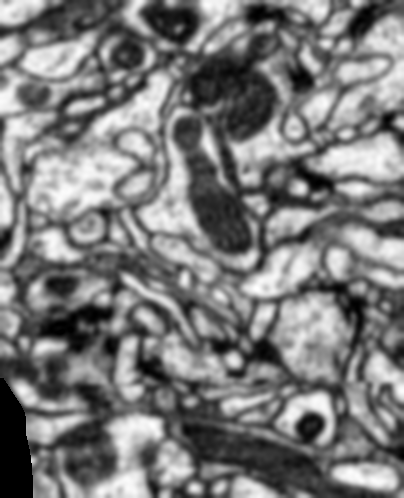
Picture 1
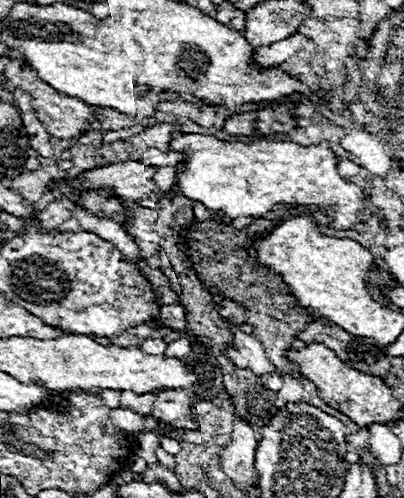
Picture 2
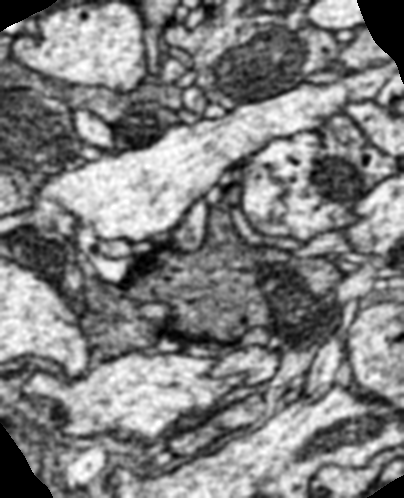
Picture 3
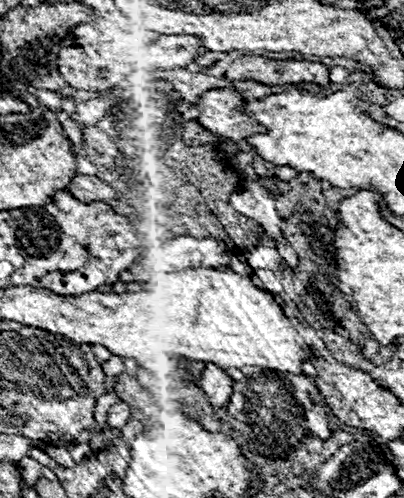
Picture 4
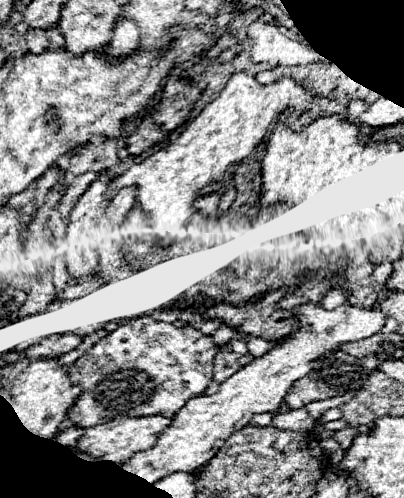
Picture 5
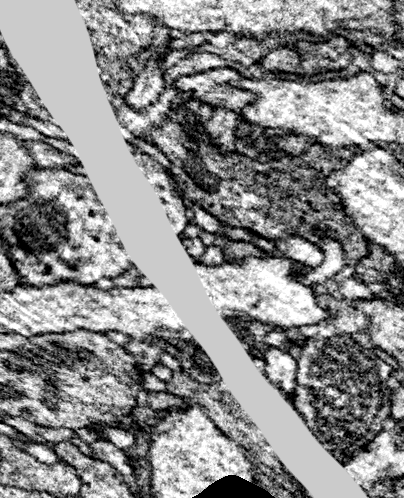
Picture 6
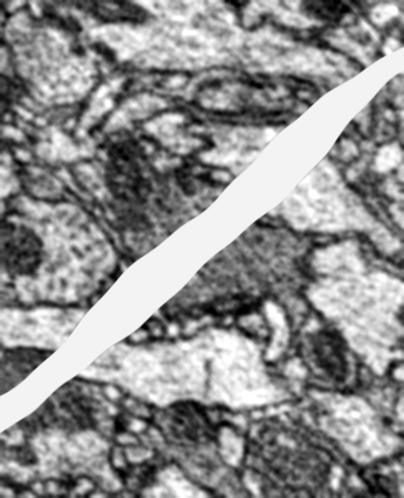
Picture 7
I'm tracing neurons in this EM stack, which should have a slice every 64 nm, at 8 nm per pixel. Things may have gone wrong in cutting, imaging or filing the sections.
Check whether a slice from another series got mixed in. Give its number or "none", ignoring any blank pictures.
1

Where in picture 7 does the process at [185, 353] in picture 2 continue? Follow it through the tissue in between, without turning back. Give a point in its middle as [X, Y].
[172, 330]

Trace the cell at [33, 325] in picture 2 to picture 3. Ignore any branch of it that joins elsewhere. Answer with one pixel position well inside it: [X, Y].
[388, 134]

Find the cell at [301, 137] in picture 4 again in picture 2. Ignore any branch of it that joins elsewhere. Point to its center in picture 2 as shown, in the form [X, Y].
[245, 179]

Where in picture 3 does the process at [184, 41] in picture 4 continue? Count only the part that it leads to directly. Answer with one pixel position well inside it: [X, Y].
[318, 378]

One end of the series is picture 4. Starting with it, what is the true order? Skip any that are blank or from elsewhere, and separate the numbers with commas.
4, 3, 7, 6, 5, 2

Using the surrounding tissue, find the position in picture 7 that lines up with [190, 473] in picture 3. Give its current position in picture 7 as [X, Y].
[297, 65]

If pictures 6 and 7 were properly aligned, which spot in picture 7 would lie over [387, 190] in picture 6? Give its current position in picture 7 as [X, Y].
[336, 278]

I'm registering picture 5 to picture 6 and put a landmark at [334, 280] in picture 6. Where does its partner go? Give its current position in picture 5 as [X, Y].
[365, 277]

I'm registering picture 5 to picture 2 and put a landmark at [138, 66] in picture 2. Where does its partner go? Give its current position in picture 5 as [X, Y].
[18, 168]

